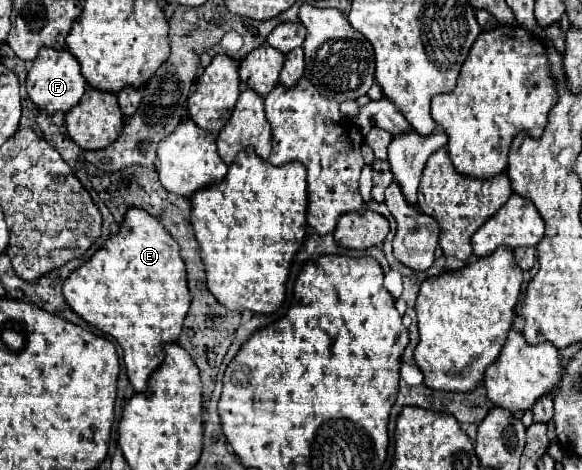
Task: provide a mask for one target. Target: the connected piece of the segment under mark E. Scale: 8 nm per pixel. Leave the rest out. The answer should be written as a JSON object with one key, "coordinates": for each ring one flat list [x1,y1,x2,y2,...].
{"coordinates":[[127,208,117,234,111,234,105,244,83,266,73,270,63,282,63,296,73,312,85,322,97,326,101,332,111,334,125,354,125,368,129,382,137,392,147,388,147,378,163,362,163,344,175,342,183,328,183,318,189,310,191,296,187,290,187,272,179,256,179,246,171,234,145,210]]}

